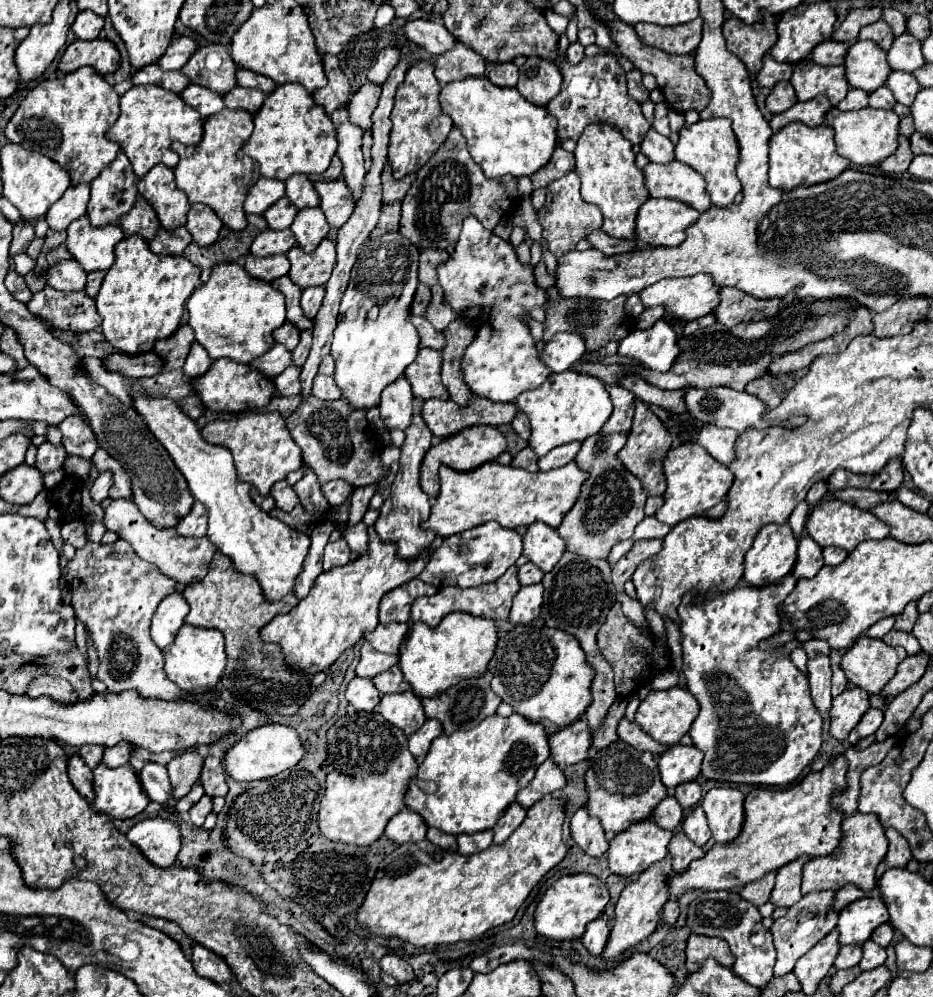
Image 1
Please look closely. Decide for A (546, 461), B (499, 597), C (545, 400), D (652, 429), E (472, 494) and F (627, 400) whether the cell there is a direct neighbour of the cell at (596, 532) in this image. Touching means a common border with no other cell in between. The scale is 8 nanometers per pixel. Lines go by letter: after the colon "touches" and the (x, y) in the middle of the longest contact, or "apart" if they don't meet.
A: touches (578, 451)
B: apart
C: touches (589, 436)
D: touches (629, 470)
E: touches (579, 492)
F: touches (614, 433)

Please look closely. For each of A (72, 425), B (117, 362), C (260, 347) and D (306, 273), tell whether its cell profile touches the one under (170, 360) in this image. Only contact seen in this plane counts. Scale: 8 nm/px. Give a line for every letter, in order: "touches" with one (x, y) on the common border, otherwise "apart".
A: apart
B: touches (160, 358)
C: touches (192, 330)
D: apart

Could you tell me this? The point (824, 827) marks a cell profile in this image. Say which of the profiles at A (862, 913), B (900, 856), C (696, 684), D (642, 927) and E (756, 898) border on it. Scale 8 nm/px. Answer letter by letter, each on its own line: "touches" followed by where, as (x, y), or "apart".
A: apart
B: apart
C: touches (774, 787)
D: touches (668, 886)
E: touches (756, 879)

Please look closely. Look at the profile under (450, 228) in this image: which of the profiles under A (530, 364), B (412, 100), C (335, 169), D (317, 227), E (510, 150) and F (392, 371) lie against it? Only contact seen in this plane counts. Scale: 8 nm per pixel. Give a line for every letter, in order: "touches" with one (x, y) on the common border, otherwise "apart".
A: touches (478, 220)
B: touches (436, 149)
C: apart
D: apart
E: touches (476, 161)
F: touches (409, 239)

